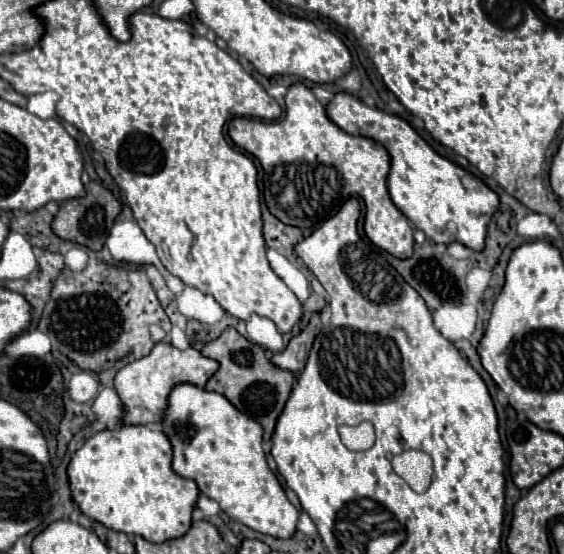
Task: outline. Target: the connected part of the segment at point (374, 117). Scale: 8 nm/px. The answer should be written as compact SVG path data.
M348 92L334 94L326 106L326 112L330 120L344 132L354 136L368 136L384 144L390 154L390 198L414 224L414 228L424 230L424 234L436 244L460 242L474 250L484 248L486 226L498 206L498 194L492 192L480 178L474 178L470 172L436 154L404 118L370 108Z

